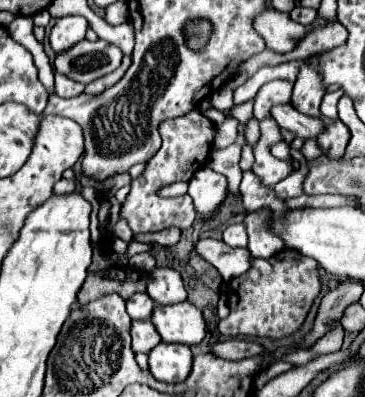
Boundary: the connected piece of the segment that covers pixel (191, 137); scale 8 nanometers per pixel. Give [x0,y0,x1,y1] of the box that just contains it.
[121,109,215,232]

